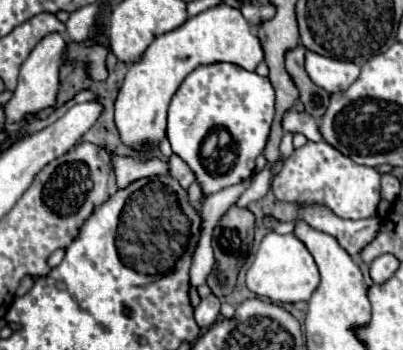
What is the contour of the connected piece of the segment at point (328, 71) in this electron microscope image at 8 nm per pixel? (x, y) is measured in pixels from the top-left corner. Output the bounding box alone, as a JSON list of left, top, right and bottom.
[306,51,360,93]

